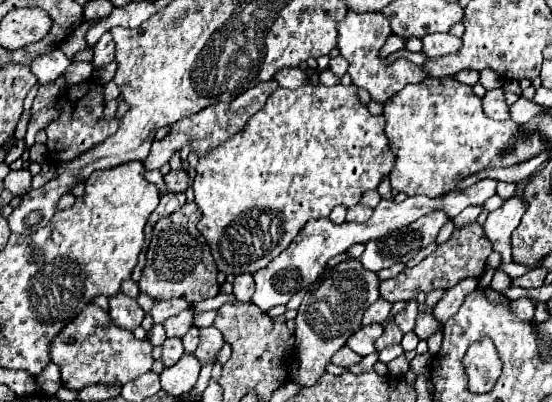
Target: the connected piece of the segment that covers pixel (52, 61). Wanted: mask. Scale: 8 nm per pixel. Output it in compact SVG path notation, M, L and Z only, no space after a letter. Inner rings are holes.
M52 49L50 53L36 57L30 63L30 69L38 77L38 83L44 85L44 83L50 83L50 81L58 79L60 75L64 75L64 71L70 63L72 61L66 57L66 53L62 53L62 49Z

